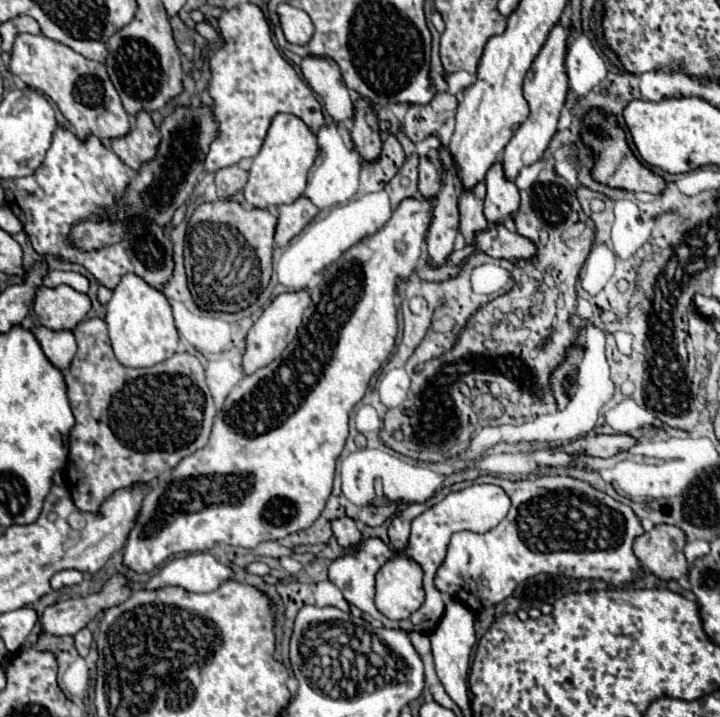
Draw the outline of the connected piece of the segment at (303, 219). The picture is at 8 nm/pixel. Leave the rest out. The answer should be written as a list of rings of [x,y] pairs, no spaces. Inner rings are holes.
[[[299,197],[291,205],[281,205],[275,231],[275,247],[285,247],[297,233],[301,233],[301,229],[305,229],[309,221],[317,217],[317,213],[319,209],[307,197]]]

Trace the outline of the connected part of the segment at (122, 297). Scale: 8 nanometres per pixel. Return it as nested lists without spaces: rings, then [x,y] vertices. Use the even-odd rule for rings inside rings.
[[[133,273],[125,275],[115,287],[113,297],[107,303],[105,323],[109,327],[113,353],[125,367],[151,367],[173,357],[173,353],[177,351],[179,335],[173,323],[169,301],[161,291],[153,289]]]

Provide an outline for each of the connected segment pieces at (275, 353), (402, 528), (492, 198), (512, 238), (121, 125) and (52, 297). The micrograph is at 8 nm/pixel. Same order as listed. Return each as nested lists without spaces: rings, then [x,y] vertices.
[[[297,291],[297,293],[283,293],[273,299],[273,303],[261,313],[261,317],[255,321],[255,325],[247,333],[247,347],[243,355],[243,375],[251,375],[261,367],[267,367],[273,363],[289,345],[289,341],[297,335],[297,329],[301,327],[303,311],[309,305],[309,293]]]
[[[413,503],[409,505],[407,509],[403,509],[389,525],[389,539],[391,539],[391,545],[397,545],[397,547],[403,547],[403,541],[407,539],[409,535],[409,525],[411,521],[419,515],[419,511],[425,511],[427,507],[425,505],[419,505],[419,503]]]
[[[493,165],[485,177],[487,197],[485,197],[485,219],[489,225],[501,225],[507,219],[515,219],[519,211],[519,191],[513,181],[501,177],[501,165]]]
[[[505,227],[501,229],[487,229],[477,237],[477,249],[491,257],[501,259],[515,259],[515,261],[533,261],[537,259],[537,247],[527,237],[521,237],[519,233],[511,233]]]
[[[23,33],[15,39],[9,69],[25,83],[25,87],[41,91],[53,99],[81,141],[95,135],[107,143],[109,139],[125,137],[131,131],[129,115],[125,113],[119,93],[115,91],[103,63],[89,61],[73,49],[47,39],[45,35]]]
[[[67,285],[55,289],[37,287],[33,311],[39,325],[53,331],[73,331],[91,309],[91,301],[85,293],[77,293]]]

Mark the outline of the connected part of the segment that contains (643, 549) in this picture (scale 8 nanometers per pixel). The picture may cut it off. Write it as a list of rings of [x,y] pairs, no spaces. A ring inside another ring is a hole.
[[[655,525],[651,531],[633,541],[637,559],[659,579],[679,579],[687,573],[687,559],[683,555],[685,533],[673,525]]]

